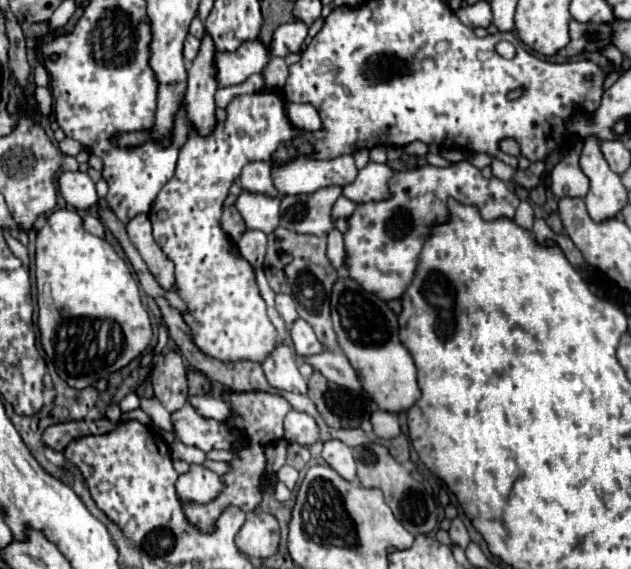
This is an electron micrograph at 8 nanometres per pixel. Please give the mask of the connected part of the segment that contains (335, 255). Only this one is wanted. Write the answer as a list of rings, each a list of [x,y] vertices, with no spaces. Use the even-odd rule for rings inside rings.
[[[332,229],[332,233],[328,233],[328,259],[336,269],[344,265],[344,241],[338,229]]]

